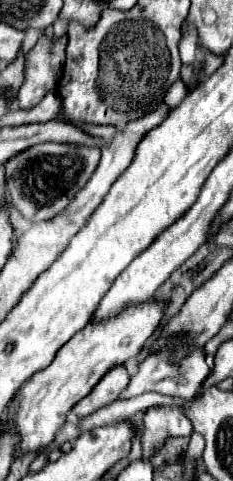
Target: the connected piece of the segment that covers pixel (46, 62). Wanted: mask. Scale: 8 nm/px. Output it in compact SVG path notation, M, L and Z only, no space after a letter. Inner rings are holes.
M43 33L35 49L31 49L31 53L27 55L25 81L17 97L21 109L31 109L45 97L47 91L57 87L61 67L65 63L65 47L67 37L51 43L51 35Z

